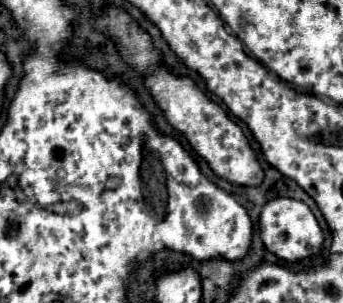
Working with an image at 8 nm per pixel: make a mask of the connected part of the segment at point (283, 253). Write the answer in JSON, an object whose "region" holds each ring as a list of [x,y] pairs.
{"region":[[[287,197],[273,199],[263,207],[259,223],[261,223],[259,229],[261,229],[261,239],[263,239],[265,247],[271,253],[275,253],[279,259],[289,261],[289,263],[303,261],[303,259],[317,255],[325,243],[323,229],[319,227],[315,215],[303,201],[295,201],[295,199],[287,199]]]}

